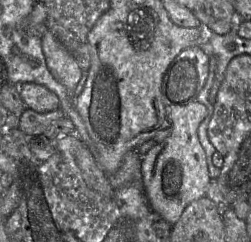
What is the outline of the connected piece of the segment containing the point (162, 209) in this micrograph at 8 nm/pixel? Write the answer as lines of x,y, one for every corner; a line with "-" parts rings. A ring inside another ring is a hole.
195,100
186,105
165,106
165,111
172,120
172,132
141,158
141,171
151,208
174,225
191,202
206,196
211,181
206,154
198,137
198,127
207,115
207,108

